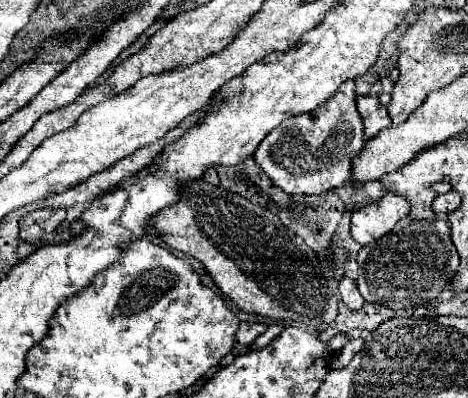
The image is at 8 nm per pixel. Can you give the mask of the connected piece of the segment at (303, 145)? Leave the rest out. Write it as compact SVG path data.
M344 82L340 90L314 112L288 118L272 130L256 148L254 160L288 194L322 194L344 186L350 180L352 156L362 150L364 122L356 110L354 82Z

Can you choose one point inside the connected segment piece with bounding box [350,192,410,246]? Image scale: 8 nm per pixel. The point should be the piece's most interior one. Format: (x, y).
(369, 223)

